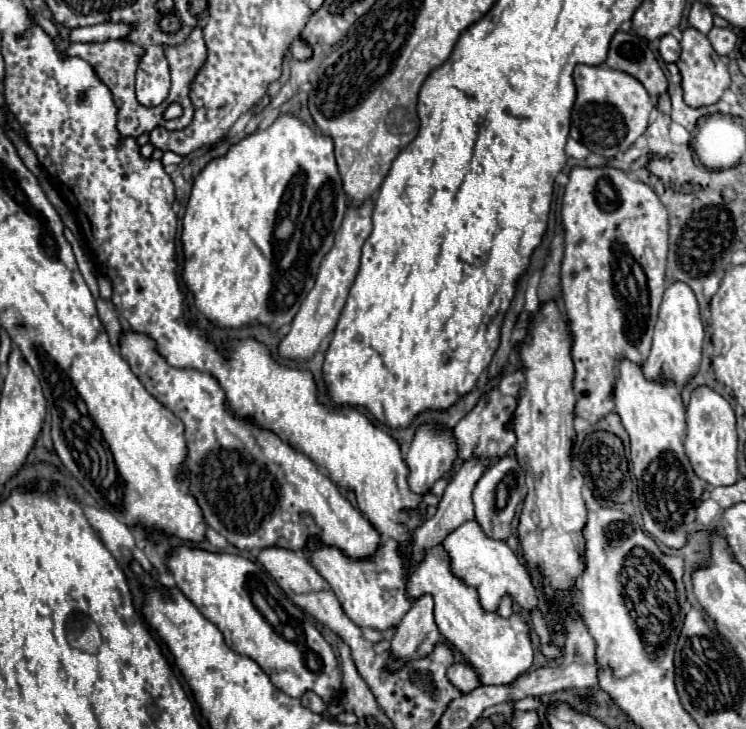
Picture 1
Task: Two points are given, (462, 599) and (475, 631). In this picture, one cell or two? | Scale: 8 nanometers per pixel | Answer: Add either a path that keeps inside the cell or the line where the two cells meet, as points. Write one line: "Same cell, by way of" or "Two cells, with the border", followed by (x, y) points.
Same cell, by way of (468, 615)

